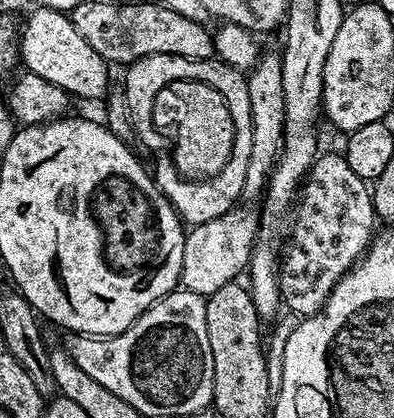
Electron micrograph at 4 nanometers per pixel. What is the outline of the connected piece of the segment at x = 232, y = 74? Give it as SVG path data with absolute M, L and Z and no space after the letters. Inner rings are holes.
M149 54L146 58L139 58L136 62L129 63L126 74L124 89L129 106L129 120L132 126L136 120L144 128L146 124L146 112L150 108L152 94L162 86L162 80L168 80L172 76L194 76L204 78L207 82L213 82L218 90L229 98L230 109L233 111L234 120L237 123L237 137L232 143L232 152L220 172L212 177L202 176L198 182L182 184L182 182L166 182L166 170L160 168L160 163L155 161L152 166L152 173L155 182L162 190L162 195L170 199L170 203L179 215L187 223L197 224L207 222L226 214L229 210L235 209L236 203L242 198L245 173L248 170L248 151L252 149L252 116L248 104L248 78L241 70L224 68L223 63L218 60L199 60L197 58L181 58L175 54ZM190 221L190 222L189 222Z

